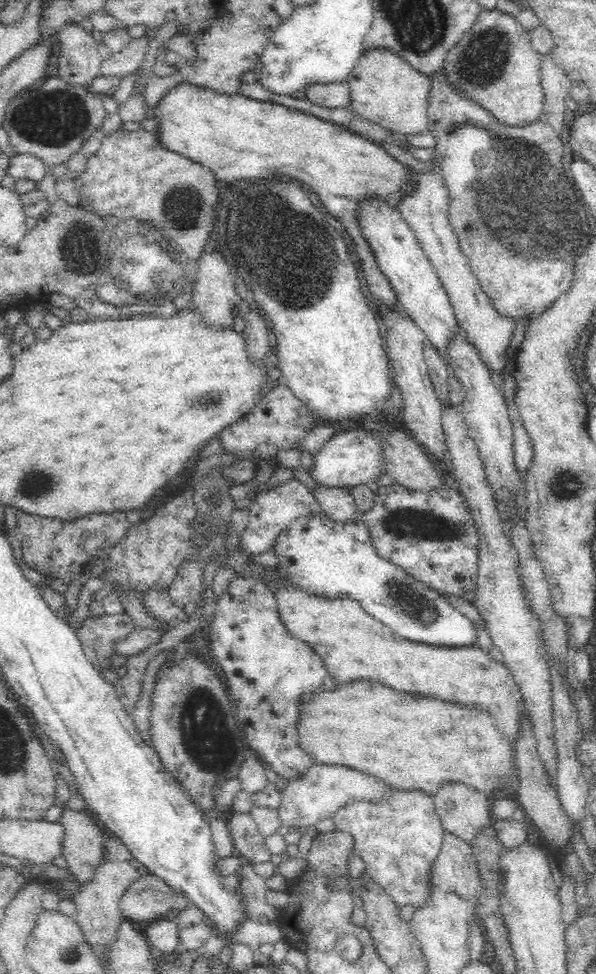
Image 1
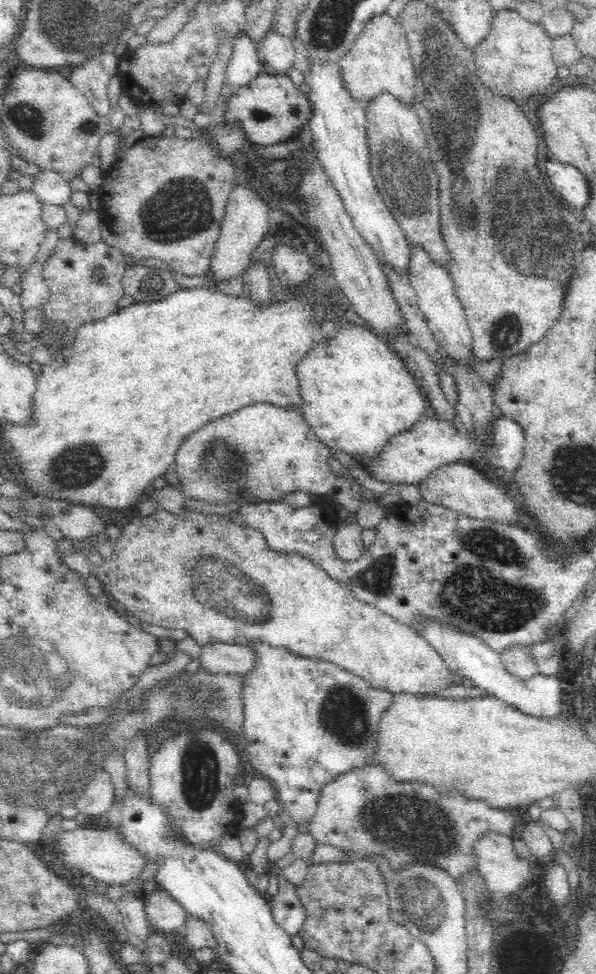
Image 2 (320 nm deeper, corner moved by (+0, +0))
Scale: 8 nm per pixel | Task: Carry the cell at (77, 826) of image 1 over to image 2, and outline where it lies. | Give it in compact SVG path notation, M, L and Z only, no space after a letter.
M124 888L124 894L114 903L124 921L126 940L134 946L140 946L142 940L153 931L144 914L144 899L140 893Z

